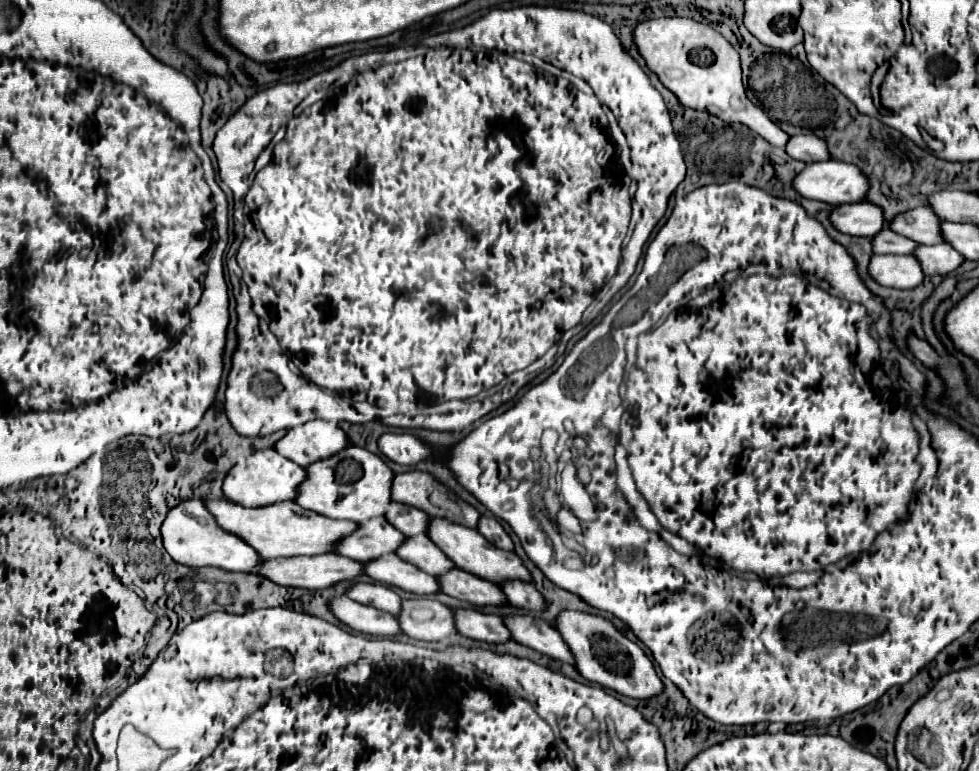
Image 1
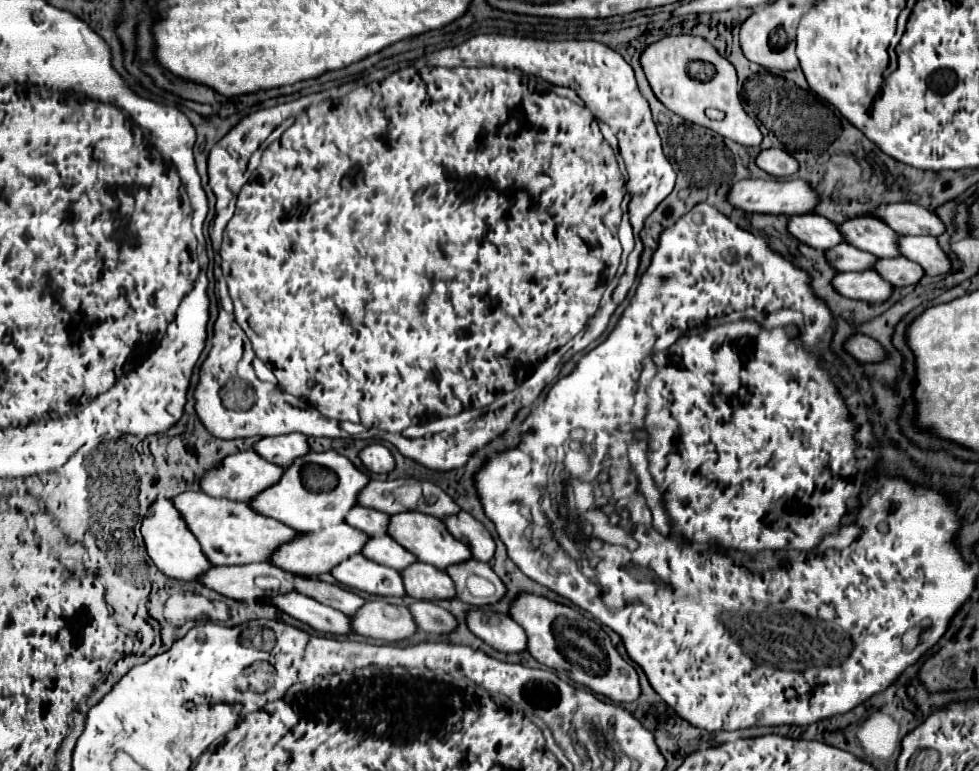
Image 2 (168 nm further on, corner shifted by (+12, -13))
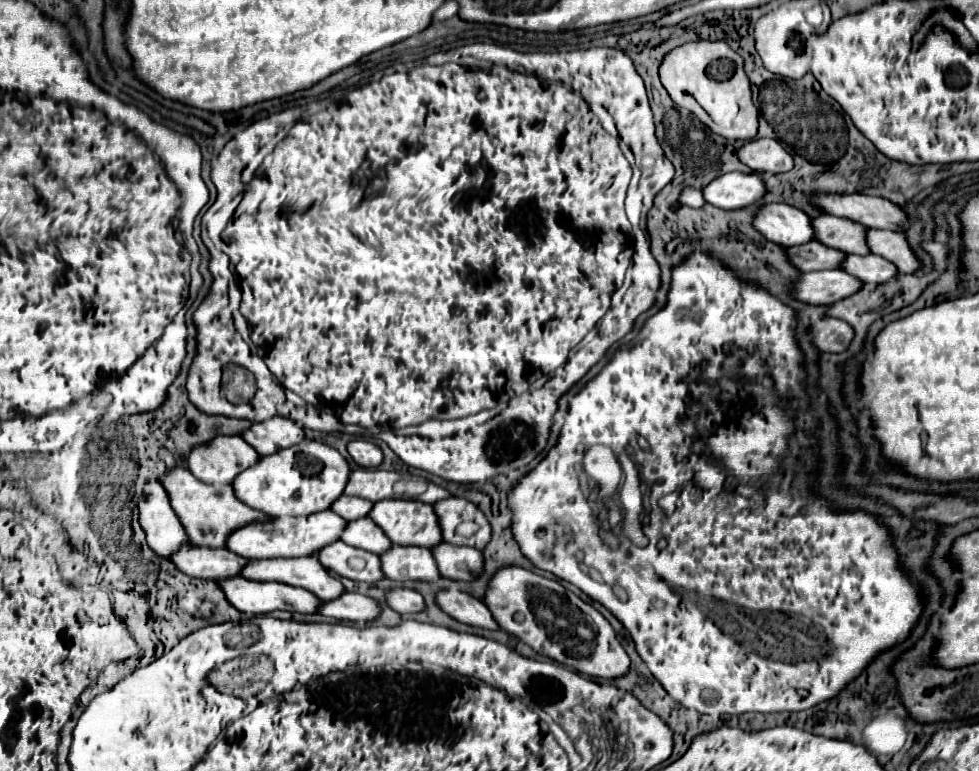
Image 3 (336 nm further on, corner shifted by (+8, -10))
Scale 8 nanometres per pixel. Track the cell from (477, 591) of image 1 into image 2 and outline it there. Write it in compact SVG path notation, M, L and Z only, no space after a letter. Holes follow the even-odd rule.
M417 561L401 575L405 593L417 601L451 601L457 597L451 577L447 577L445 571L439 571L433 565Z

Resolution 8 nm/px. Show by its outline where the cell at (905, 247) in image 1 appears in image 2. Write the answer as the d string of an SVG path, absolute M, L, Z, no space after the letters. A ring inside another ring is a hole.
M841 243L827 253L827 261L831 261L831 265L843 273L843 271L867 271L867 269L873 269L877 257L867 253L867 251L861 251L861 249L855 249L853 245L847 245L847 243Z

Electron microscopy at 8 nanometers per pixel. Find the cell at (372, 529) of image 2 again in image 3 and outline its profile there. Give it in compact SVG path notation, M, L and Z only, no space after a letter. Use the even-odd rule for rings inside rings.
M341 494L337 498L337 502L331 504L331 510L335 514L339 514L343 520L355 520L355 518L363 518L363 516L369 514L371 502L367 502L365 498L355 498L355 496Z

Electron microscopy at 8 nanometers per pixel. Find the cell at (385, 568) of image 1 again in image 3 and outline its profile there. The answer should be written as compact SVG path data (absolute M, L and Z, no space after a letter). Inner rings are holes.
M333 542L331 546L323 546L315 558L339 576L357 580L357 582L377 582L383 578L379 556L367 550L359 550L347 546L345 542Z

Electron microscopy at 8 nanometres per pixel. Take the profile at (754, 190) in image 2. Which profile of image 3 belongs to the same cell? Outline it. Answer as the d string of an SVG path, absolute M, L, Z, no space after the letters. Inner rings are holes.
M755 172L723 174L703 188L705 202L723 210L737 210L751 206L757 200L761 200L766 193L767 189L760 174Z

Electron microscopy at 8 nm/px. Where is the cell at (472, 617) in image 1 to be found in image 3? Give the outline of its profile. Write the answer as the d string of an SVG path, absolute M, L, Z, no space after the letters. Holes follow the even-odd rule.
M395 586L385 592L385 604L399 614L415 614L425 608L423 596L411 588Z

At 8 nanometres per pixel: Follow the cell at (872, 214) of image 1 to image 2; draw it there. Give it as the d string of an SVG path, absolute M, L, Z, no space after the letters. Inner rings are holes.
M813 213L789 217L789 233L797 237L801 243L823 251L833 249L833 245L845 243L845 237L843 233L839 233L837 223Z

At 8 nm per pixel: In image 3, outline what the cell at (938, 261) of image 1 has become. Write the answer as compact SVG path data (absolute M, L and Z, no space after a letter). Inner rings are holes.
M873 254L849 256L847 262L843 262L841 270L855 274L855 278L859 278L867 286L877 286L897 274L897 268L891 262L887 262L881 256L873 256Z

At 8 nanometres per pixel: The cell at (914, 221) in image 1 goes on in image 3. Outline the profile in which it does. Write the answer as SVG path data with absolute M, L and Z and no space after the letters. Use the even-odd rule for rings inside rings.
M821 214L819 218L811 220L811 226L815 226L815 240L823 246L843 250L845 254L869 254L865 242L867 228L857 222Z

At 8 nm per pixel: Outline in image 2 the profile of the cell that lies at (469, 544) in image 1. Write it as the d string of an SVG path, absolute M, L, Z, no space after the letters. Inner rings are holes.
M405 511L399 515L393 515L389 521L389 535L403 545L407 551L411 551L419 561L427 563L427 565L435 565L441 571L447 571L447 565L457 565L459 561L469 561L471 551L467 549L467 545L455 541L455 537L451 537L451 533L447 533L447 527L443 525L443 521L419 513L419 511Z

